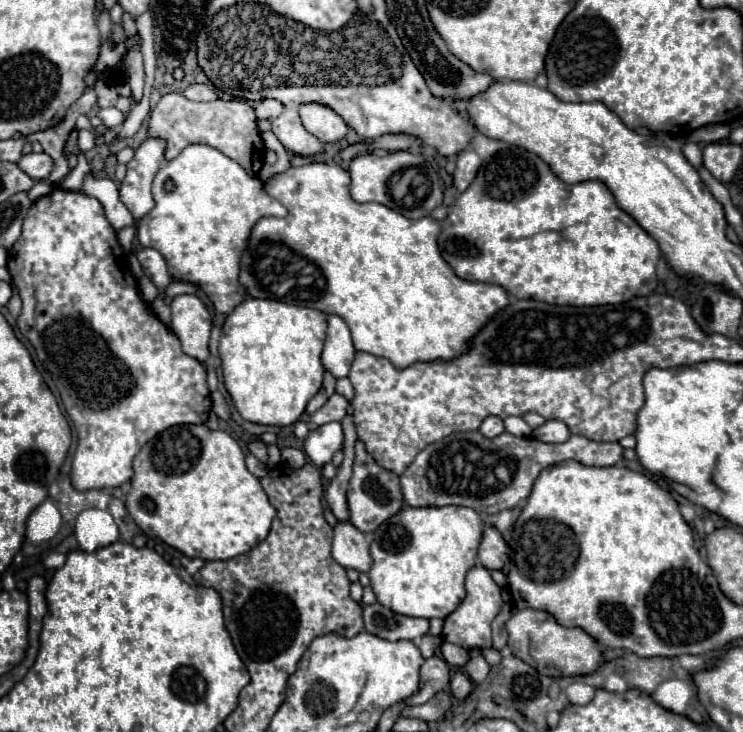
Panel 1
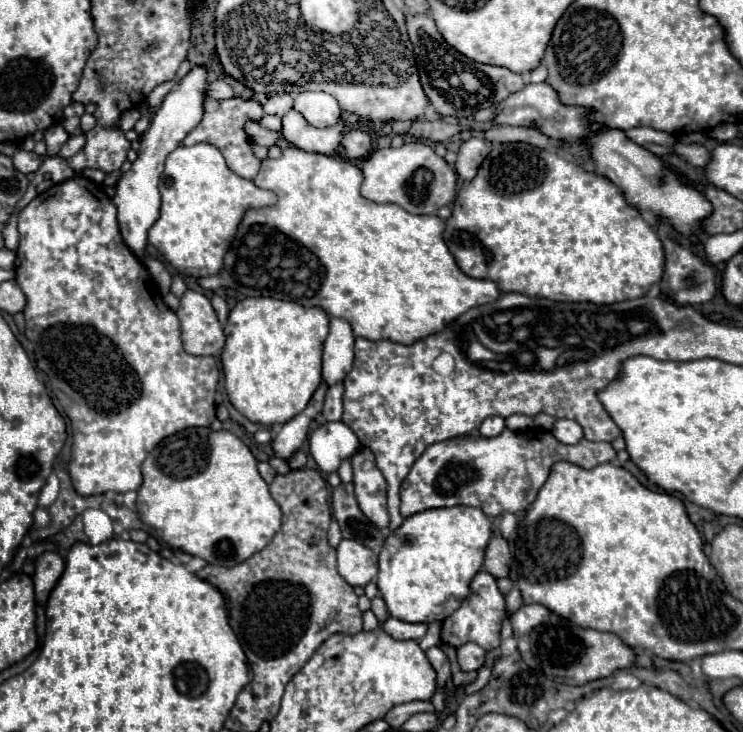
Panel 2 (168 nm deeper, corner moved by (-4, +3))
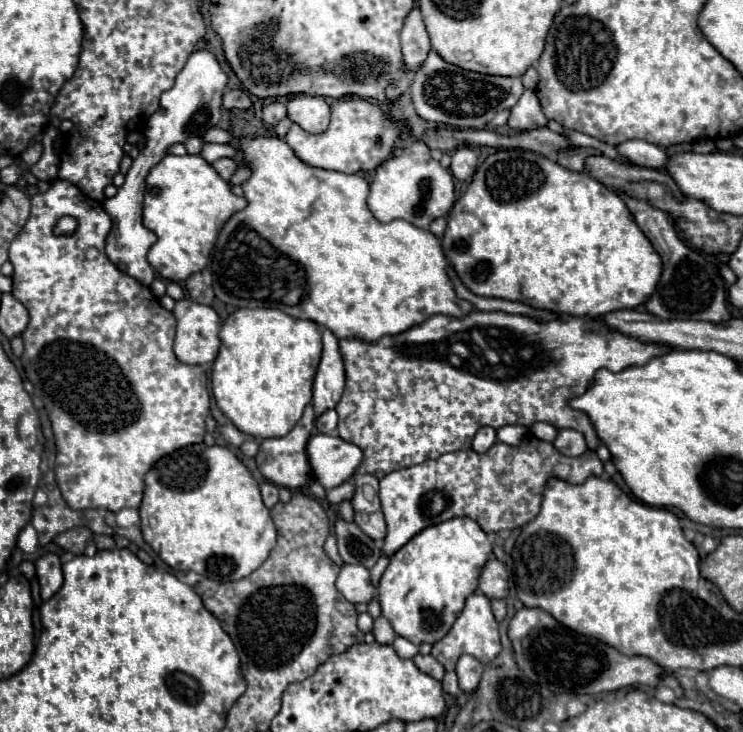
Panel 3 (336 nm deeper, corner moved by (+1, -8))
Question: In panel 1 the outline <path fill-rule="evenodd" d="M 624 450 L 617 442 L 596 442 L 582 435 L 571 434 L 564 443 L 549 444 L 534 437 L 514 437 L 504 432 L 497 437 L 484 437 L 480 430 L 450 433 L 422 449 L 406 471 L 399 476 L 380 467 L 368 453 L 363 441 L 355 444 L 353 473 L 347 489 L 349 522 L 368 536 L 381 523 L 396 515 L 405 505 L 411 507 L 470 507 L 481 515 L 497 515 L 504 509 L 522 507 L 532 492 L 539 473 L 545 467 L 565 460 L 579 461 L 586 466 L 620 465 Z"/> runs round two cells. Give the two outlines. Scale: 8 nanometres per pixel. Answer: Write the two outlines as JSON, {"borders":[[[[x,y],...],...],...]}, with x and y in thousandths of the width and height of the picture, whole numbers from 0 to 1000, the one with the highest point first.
{"borders":[[[[646,587],[612,590],[568,613],[538,650],[538,663],[545,690],[553,690],[553,693],[618,690],[633,693],[650,705],[654,705],[653,701],[664,701],[662,705],[666,705],[678,695],[703,693],[716,672],[721,653],[734,638],[754,634],[760,628],[779,630],[789,637],[802,638],[834,635],[838,630],[840,615],[830,604],[802,604],[783,594],[773,593],[769,593],[759,605],[739,607],[715,596],[692,597],[682,590],[665,598],[651,597]]],[[[489,602],[478,607],[475,646],[467,668],[467,689],[470,713],[495,732],[513,719],[513,714],[533,704],[545,691],[544,678],[538,663],[538,650],[511,638],[503,624],[495,619]]]]}

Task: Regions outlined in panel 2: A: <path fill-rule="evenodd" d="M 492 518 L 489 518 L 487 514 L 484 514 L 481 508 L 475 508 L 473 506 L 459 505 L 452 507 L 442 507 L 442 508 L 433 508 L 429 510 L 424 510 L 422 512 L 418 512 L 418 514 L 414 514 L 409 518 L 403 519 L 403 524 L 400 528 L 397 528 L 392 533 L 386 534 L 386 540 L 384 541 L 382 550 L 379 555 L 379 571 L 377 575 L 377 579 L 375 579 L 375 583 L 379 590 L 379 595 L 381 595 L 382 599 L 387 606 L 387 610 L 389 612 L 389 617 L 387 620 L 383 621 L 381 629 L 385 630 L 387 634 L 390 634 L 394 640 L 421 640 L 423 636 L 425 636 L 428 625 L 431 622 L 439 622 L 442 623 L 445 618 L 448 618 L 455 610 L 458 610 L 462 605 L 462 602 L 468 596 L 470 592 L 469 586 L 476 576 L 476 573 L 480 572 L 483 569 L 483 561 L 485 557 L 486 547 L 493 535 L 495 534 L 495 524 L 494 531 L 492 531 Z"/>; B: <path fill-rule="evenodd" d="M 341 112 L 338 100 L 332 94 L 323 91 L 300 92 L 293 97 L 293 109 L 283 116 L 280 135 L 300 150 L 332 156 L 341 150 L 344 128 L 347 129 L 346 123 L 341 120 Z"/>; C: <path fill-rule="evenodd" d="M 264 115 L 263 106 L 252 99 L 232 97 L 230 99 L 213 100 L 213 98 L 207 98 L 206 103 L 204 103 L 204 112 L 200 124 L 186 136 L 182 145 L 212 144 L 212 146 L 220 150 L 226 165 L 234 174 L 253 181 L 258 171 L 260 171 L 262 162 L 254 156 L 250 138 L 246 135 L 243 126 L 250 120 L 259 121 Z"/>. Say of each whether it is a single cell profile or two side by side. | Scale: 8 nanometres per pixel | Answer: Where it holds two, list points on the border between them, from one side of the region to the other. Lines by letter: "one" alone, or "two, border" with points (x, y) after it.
A: two, border (389, 616), (392, 615), (406, 621), (423, 622), (427, 625)
B: two, border (293, 109), (315, 127), (328, 127), (340, 120)
C: one

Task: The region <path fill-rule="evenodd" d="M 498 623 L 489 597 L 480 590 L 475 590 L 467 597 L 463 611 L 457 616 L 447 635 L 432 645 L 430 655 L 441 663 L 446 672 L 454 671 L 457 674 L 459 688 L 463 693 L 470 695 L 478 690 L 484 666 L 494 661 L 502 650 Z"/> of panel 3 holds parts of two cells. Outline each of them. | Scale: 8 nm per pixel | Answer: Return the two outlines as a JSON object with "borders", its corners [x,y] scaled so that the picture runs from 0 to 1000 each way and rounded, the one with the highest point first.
{"borders":[[[[639,806],[635,813],[629,816],[623,835],[615,842],[602,867],[581,881],[583,887],[580,887],[579,895],[583,895],[594,906],[600,918],[611,917],[616,900],[624,893],[634,895],[650,910],[654,910],[665,903],[676,888],[670,851],[666,847],[658,816],[646,806]]],[[[624,893],[616,900],[611,918],[615,921],[620,944],[633,949],[639,943],[643,943],[651,910],[634,895]]]]}

